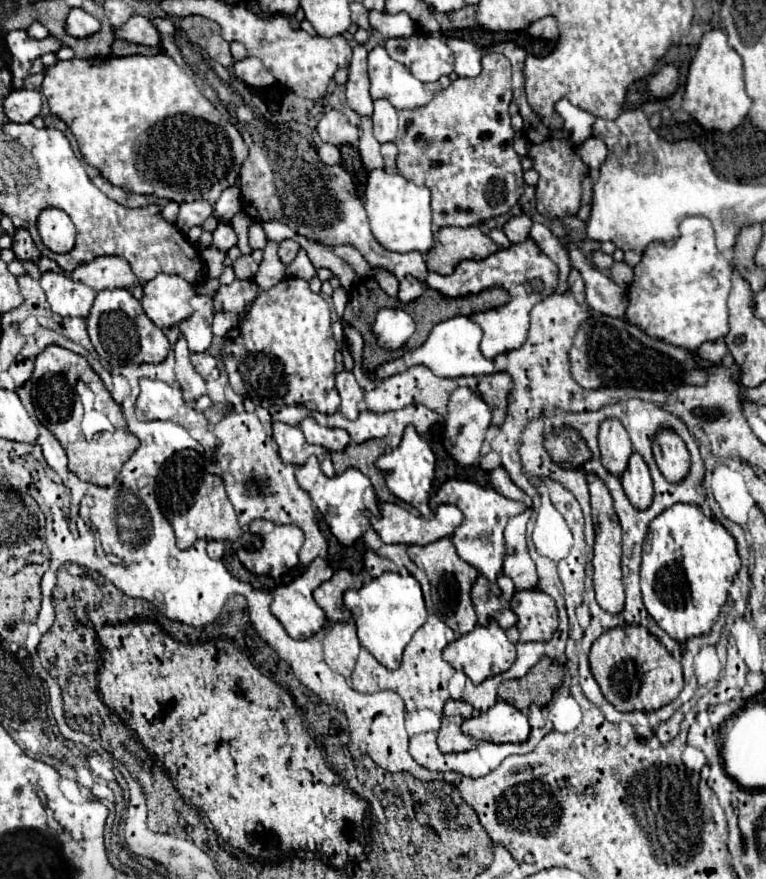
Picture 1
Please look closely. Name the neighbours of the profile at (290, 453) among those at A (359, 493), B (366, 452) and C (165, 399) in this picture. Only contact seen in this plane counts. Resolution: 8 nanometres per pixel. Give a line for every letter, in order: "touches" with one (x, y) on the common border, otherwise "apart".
A: touches (319, 465)
B: touches (332, 463)
C: apart

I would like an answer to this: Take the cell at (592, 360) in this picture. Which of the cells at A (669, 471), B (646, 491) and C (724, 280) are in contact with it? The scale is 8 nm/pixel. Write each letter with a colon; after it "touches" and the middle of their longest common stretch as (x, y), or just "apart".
A: apart
B: apart
C: touches (658, 338)

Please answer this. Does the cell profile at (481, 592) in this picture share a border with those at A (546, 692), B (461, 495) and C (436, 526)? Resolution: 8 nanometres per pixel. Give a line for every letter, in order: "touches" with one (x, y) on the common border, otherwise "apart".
A: apart
B: touches (487, 579)
C: apart

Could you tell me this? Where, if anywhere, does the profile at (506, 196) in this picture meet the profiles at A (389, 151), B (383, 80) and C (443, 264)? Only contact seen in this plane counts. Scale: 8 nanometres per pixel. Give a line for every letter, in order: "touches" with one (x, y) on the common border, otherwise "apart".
A: touches (396, 156)
B: touches (427, 102)
C: touches (457, 226)

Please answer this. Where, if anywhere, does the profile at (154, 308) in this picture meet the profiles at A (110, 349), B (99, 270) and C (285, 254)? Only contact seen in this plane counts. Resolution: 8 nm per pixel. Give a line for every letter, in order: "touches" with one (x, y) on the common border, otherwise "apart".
A: touches (150, 318)
B: touches (142, 292)
C: apart

